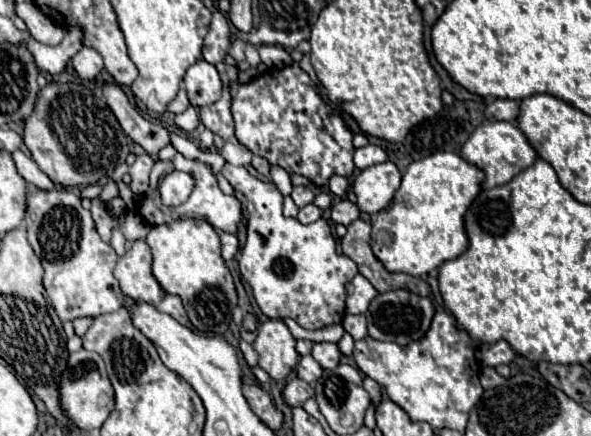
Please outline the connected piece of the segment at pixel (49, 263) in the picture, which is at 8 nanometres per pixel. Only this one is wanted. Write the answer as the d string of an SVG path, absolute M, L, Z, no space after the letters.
M65 189L37 191L27 197L27 239L43 263L43 285L63 321L97 317L123 307L123 291L113 277L117 253L97 235L93 217L77 211L79 209L69 209L69 191Z

